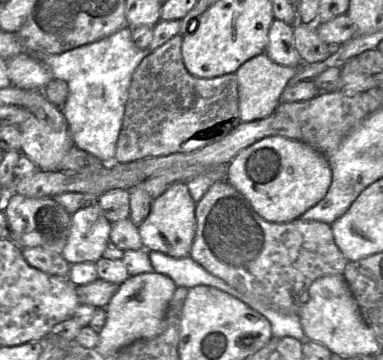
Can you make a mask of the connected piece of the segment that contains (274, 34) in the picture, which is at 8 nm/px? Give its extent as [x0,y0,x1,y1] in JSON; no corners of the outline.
[265,19,302,67]

